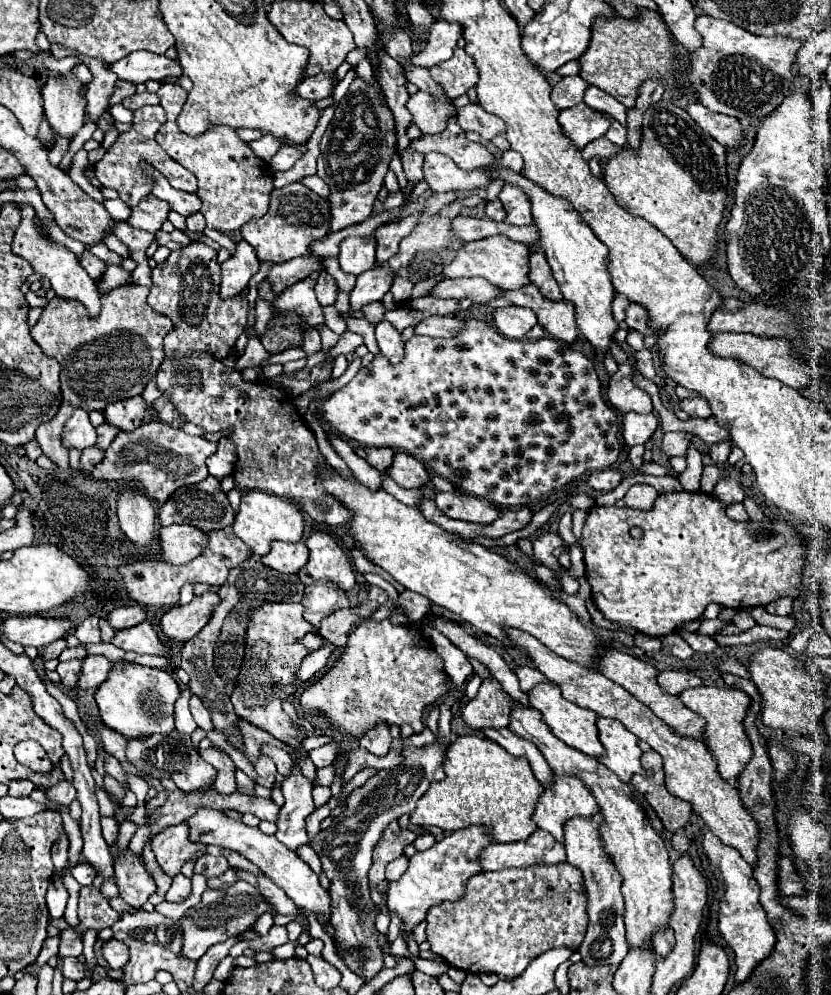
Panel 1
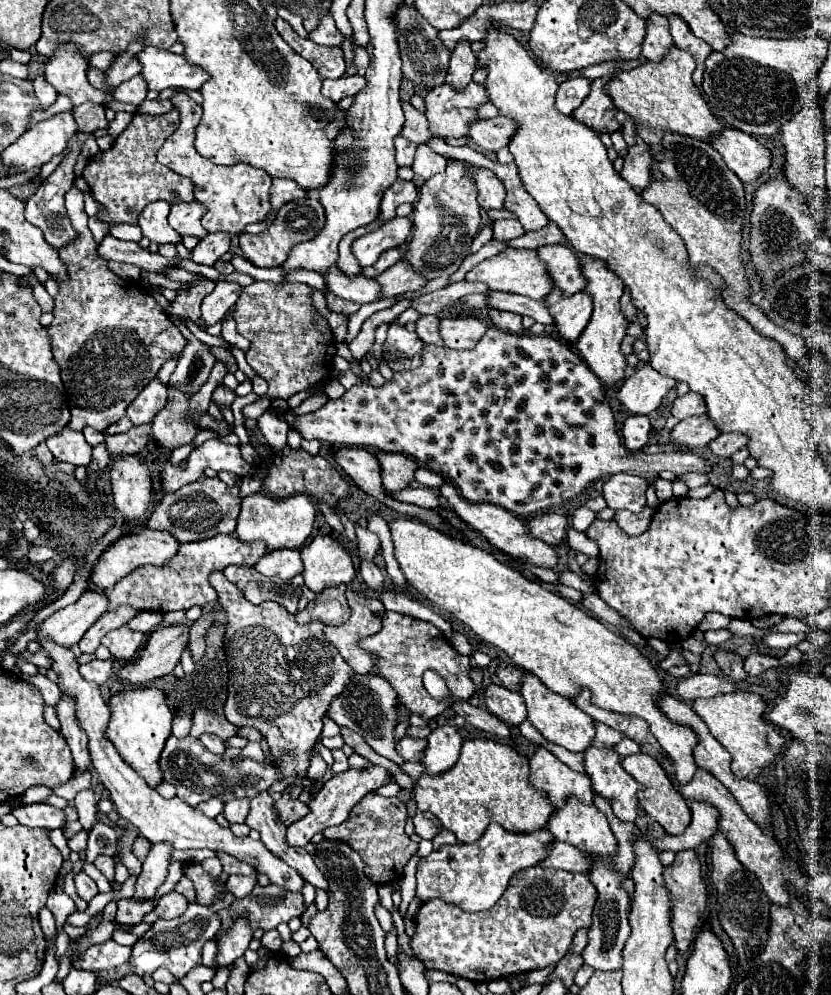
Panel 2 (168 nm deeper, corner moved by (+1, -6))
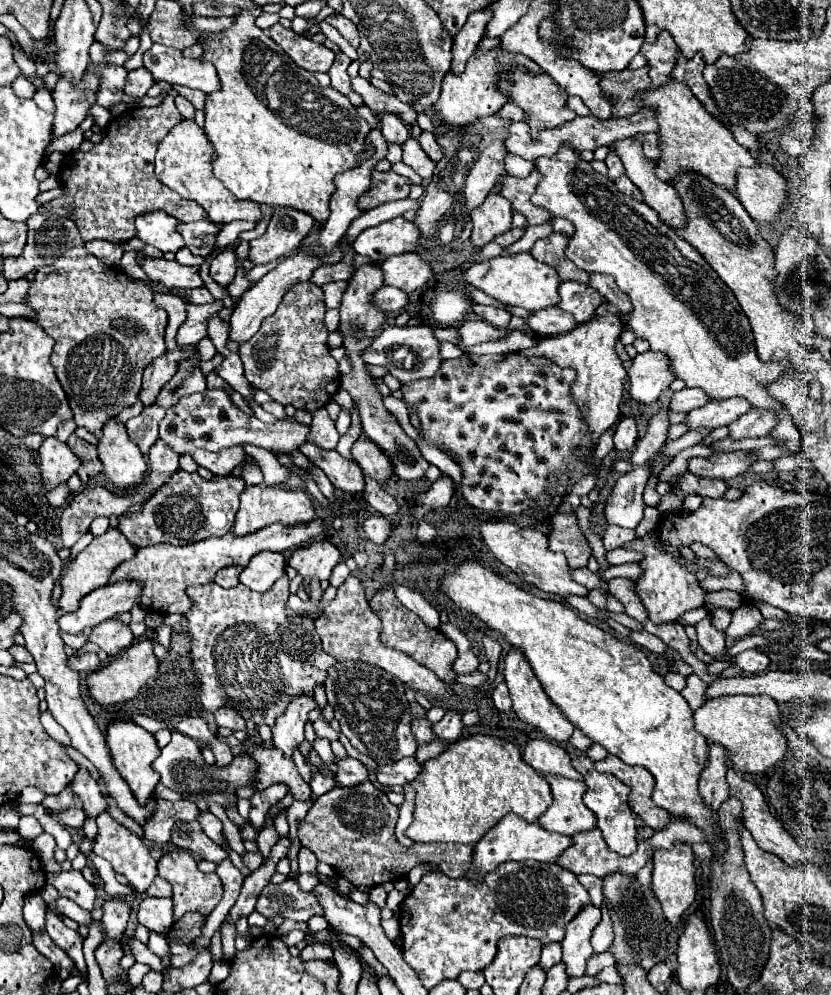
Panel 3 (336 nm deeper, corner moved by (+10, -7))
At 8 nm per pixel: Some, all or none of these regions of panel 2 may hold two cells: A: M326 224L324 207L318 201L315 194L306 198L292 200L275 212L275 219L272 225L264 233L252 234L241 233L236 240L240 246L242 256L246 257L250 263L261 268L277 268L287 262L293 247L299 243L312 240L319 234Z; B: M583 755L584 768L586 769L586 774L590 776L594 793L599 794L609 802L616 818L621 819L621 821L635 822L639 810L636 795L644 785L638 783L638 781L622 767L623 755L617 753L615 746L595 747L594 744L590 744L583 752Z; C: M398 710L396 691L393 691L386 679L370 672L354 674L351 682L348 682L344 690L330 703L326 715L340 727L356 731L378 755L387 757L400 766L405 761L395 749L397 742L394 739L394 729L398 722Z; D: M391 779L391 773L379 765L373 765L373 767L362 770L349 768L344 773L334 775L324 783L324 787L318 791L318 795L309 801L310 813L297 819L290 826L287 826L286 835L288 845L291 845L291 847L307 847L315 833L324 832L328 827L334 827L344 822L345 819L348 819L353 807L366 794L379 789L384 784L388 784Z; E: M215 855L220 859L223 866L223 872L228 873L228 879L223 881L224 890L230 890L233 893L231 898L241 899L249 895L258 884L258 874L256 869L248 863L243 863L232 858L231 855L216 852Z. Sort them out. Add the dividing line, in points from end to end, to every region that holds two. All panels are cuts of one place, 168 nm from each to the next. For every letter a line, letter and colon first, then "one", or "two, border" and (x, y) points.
A: one
B: one
C: one
D: one
E: two, border (230, 875), (245, 874), (256, 878)

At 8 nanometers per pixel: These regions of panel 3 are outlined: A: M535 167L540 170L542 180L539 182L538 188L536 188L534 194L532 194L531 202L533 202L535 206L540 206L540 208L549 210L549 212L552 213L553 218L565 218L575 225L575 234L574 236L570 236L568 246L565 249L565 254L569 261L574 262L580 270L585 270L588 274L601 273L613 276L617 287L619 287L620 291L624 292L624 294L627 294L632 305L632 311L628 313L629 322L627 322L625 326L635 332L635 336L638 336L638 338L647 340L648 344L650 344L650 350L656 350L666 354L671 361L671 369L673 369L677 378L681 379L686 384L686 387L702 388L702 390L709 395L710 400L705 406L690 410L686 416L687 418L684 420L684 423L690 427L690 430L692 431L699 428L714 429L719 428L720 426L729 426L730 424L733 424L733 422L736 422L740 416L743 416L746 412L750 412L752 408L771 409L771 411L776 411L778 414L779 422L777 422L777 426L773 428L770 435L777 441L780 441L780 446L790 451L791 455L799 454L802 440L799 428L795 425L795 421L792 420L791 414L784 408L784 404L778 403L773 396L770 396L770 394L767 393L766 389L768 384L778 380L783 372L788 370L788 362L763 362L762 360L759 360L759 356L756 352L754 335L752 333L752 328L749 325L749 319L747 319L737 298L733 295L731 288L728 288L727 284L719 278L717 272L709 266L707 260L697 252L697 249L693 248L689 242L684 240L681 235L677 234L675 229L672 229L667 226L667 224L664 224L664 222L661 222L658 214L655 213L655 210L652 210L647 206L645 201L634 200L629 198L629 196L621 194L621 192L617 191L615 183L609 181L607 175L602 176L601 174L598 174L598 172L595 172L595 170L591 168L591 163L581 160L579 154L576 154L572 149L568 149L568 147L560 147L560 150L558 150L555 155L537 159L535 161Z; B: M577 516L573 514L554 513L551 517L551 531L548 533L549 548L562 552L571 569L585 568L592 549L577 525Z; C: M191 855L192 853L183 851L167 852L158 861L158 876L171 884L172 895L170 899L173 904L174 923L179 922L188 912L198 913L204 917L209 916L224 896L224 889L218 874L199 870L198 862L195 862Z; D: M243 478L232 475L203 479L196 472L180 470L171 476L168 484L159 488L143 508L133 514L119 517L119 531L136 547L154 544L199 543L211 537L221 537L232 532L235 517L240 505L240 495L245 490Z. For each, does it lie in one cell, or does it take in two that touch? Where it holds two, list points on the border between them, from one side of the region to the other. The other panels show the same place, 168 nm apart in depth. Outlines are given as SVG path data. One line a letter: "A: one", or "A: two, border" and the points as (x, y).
A: two, border (710, 399), (721, 399), (732, 395), (739, 395), (744, 397), (752, 407)
B: one
C: one
D: one

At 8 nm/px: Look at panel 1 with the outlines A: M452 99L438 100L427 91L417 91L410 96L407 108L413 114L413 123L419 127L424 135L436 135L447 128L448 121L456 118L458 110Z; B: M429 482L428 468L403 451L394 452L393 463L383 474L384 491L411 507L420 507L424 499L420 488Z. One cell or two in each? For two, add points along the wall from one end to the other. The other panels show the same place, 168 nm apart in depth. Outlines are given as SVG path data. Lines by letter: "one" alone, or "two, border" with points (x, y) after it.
A: one
B: two, border (387, 472), (398, 485), (407, 489), (419, 488)

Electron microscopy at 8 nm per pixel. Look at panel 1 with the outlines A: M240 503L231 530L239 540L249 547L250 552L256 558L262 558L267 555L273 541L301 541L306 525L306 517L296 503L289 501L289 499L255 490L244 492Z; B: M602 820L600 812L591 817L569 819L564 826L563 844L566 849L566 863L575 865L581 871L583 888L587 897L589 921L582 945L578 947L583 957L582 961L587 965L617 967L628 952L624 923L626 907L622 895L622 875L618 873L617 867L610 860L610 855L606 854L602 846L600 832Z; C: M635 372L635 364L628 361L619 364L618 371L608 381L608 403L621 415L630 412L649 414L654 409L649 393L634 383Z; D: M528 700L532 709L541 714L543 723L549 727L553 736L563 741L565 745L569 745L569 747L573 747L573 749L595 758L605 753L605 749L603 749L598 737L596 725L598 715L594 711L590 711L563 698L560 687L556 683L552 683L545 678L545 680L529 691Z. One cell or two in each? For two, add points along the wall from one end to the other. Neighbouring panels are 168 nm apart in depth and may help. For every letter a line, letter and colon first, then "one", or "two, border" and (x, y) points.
A: one
B: one
C: one
D: one

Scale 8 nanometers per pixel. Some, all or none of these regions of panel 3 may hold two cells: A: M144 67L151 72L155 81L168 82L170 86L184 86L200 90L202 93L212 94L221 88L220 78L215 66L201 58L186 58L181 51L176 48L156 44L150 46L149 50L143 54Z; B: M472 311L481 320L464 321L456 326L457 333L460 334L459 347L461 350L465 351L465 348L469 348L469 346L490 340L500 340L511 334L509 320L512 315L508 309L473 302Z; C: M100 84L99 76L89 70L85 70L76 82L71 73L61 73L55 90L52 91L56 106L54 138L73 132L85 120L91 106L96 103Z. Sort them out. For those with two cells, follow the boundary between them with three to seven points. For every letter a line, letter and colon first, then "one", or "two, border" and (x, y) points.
A: one
B: two, border (481, 320), (496, 327), (508, 328)
C: one

